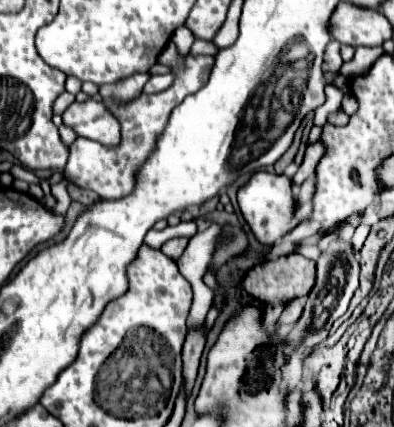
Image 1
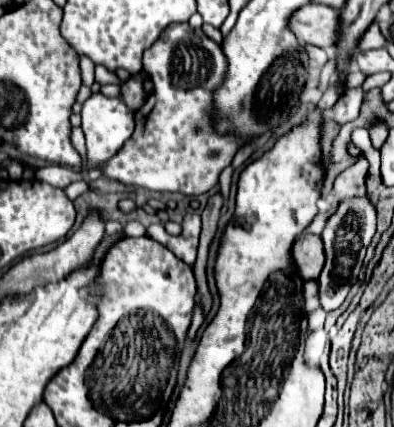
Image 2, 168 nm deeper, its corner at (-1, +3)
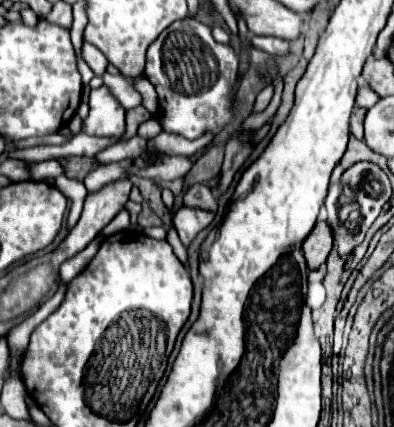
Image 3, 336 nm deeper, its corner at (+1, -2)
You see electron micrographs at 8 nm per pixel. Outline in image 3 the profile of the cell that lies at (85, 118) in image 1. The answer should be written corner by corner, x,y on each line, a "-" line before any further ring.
107,86
91,90
89,116
83,120
83,132
89,136
121,136
125,132
125,108

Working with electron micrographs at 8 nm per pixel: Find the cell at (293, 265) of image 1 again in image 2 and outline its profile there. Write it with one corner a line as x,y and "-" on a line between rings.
305,235
303,239
297,239
291,249
291,255
303,281
319,279
323,267
323,243
319,235

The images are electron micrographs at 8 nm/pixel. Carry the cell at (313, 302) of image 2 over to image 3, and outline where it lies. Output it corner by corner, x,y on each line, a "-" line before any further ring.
317,269
310,271
307,276
308,291
305,295
305,303
312,309
320,308
326,299
326,291
323,285
324,273

